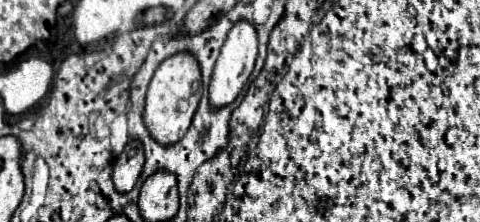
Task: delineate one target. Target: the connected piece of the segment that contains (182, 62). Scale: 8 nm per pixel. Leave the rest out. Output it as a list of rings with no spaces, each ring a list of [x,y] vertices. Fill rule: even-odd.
[[[178,51],[170,55],[166,61],[162,61],[150,81],[150,89],[146,95],[144,121],[152,137],[158,139],[162,145],[180,141],[190,127],[190,121],[198,109],[200,99],[202,99],[202,73],[200,73],[200,63],[196,61],[194,53]],[[182,101],[186,103],[184,109],[182,109]]]

